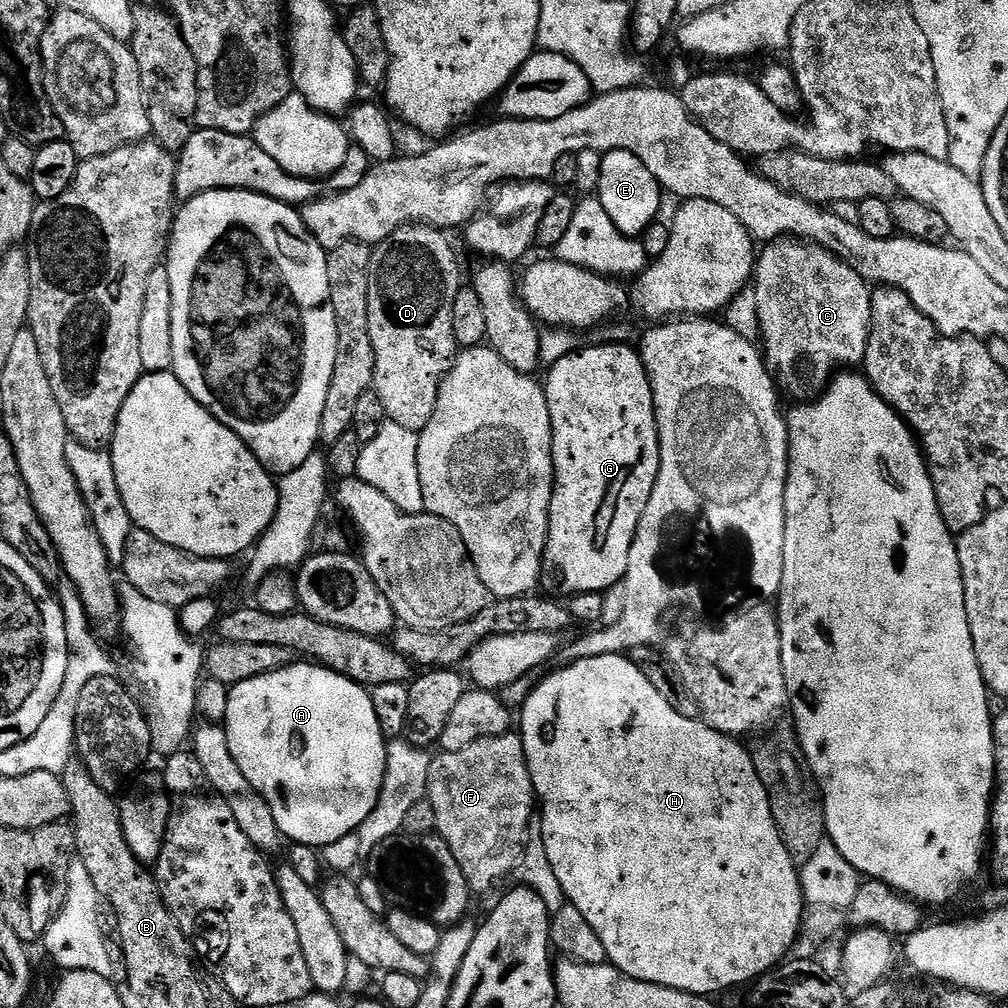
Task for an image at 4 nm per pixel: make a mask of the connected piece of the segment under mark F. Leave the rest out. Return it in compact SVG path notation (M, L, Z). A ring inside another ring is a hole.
M515 731L494 738L482 738L462 746L462 750L437 751L431 757L427 799L434 806L438 836L446 840L473 893L488 892L503 876L511 877L524 855L528 828L534 819L536 791L532 789L530 770L524 753L524 740Z

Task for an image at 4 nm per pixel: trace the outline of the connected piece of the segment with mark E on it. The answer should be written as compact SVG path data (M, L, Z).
M624 150L610 151L603 155L596 196L619 232L635 237L642 235L659 217L658 212L664 198L660 184L650 170L634 154Z

